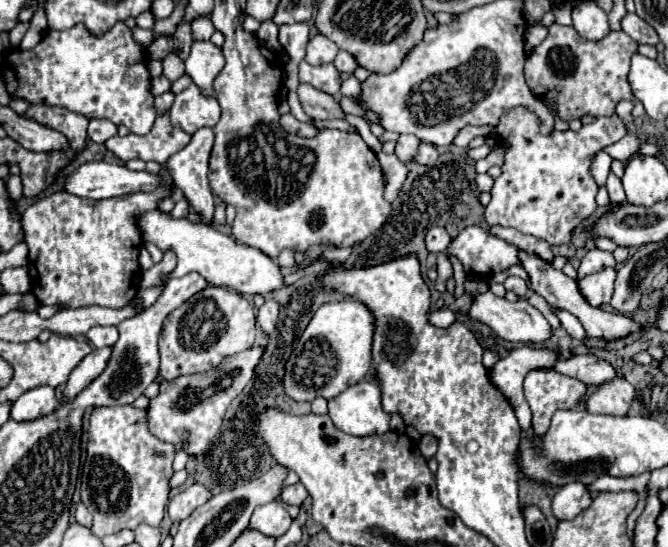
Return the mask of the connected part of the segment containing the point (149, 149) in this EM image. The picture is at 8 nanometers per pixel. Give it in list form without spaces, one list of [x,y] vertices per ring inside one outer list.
[[[164,93],[156,97],[156,107],[160,107],[158,119],[148,135],[114,135],[106,141],[108,151],[112,151],[122,161],[130,161],[134,157],[140,157],[142,161],[158,161],[164,165],[164,159],[168,155],[180,151],[184,143],[188,143],[190,135],[174,127],[168,119],[168,109],[172,105],[172,93]]]

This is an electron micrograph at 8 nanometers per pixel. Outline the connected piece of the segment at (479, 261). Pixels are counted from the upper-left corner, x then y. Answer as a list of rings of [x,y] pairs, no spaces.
[[[474,225],[460,231],[446,251],[462,261],[468,275],[490,275],[520,265],[518,247],[500,237],[492,237],[488,231]]]

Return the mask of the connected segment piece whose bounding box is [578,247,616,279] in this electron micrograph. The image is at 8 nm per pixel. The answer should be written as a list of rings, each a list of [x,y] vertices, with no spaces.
[[[594,247],[588,251],[588,257],[582,259],[582,267],[578,269],[578,279],[582,279],[584,275],[590,275],[590,273],[598,273],[606,267],[616,267],[614,255],[610,251],[602,251],[602,249]]]

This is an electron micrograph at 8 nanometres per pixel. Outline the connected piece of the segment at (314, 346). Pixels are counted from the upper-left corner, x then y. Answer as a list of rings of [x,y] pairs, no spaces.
[[[342,299],[342,301],[322,305],[310,319],[308,327],[300,335],[292,355],[286,361],[286,373],[282,379],[284,393],[288,397],[292,397],[294,401],[314,401],[316,397],[332,399],[332,397],[340,395],[350,385],[356,385],[358,381],[368,377],[368,373],[372,369],[370,349],[372,349],[372,313],[360,301]]]

